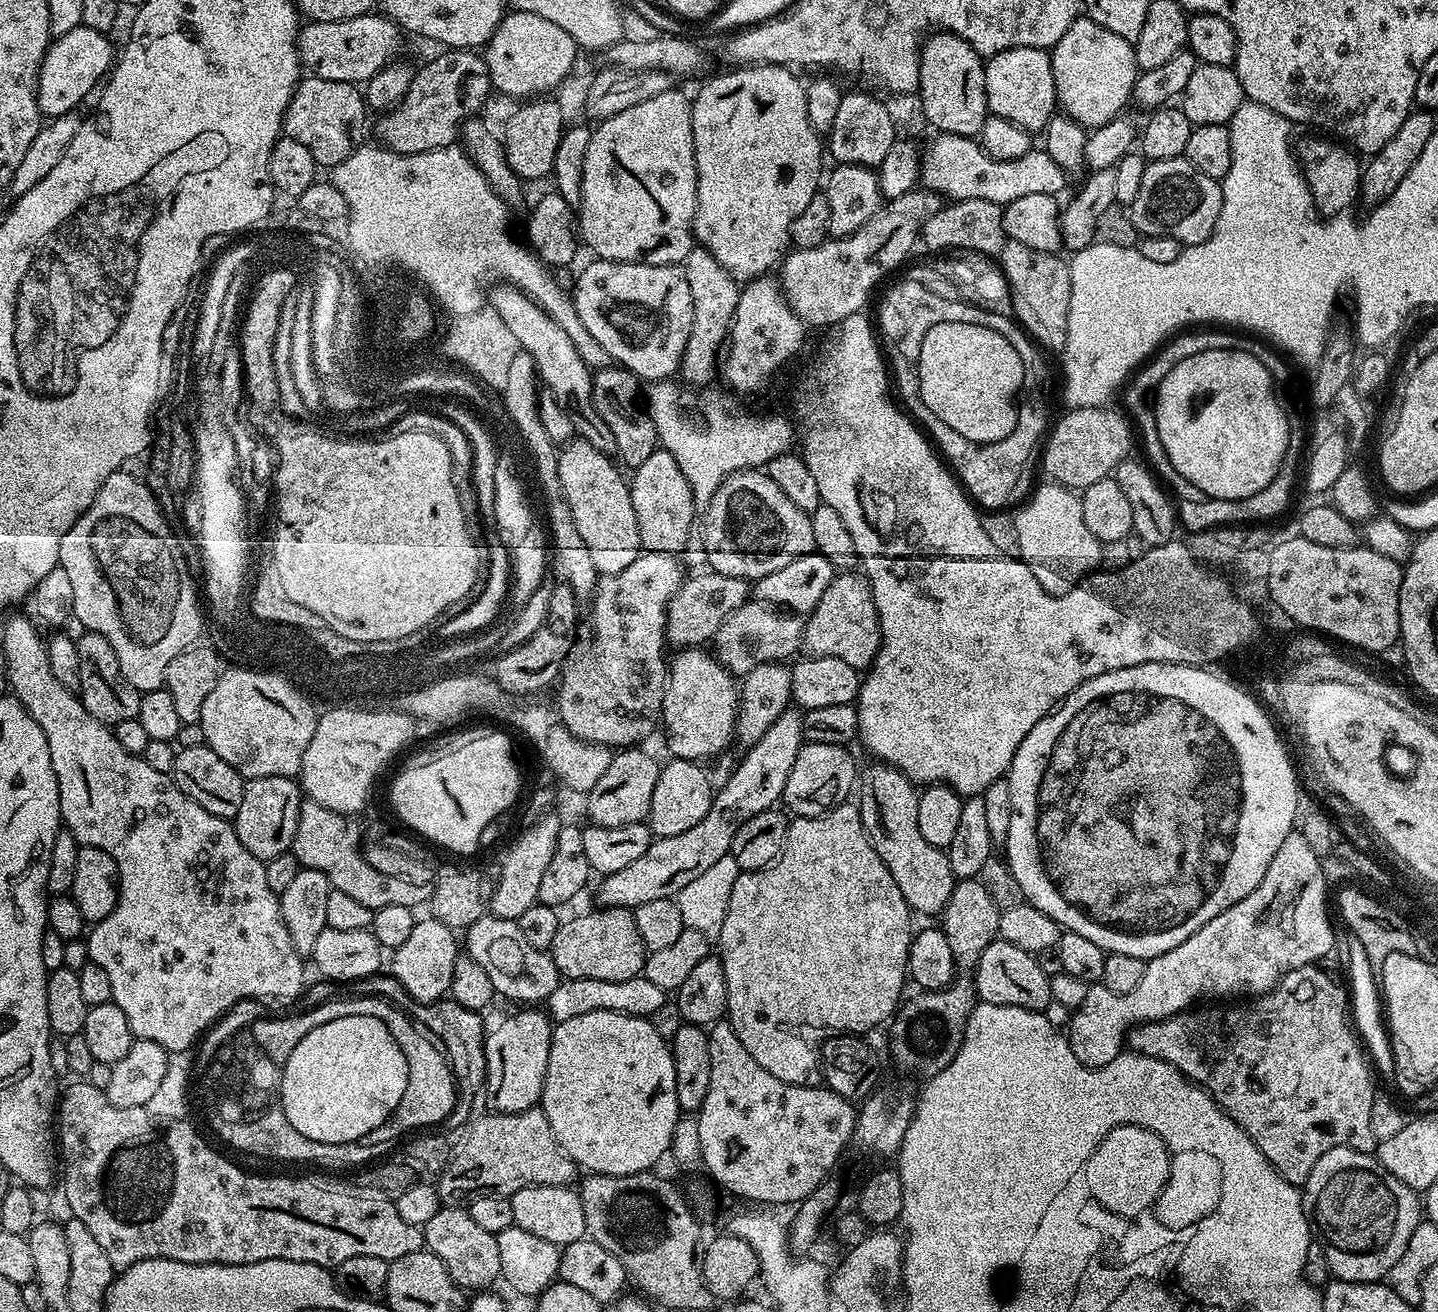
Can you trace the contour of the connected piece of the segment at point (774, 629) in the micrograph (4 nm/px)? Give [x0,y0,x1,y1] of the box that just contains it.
[714,602,804,678]

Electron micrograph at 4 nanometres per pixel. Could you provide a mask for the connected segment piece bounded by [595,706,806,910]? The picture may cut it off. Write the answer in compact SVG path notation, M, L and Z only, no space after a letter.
M788 707L762 734L758 743L751 745L740 760L740 765L732 772L732 777L724 785L715 789L710 810L702 822L682 830L682 834L661 836L653 839L650 850L637 858L633 864L603 877L596 892L596 904L601 908L631 908L635 910L642 902L654 902L657 898L671 900L684 886L709 870L714 862L732 851L734 834L754 814L762 814L775 809L781 803L786 788L786 778L790 778L790 769L798 750L805 744L804 718L795 707Z

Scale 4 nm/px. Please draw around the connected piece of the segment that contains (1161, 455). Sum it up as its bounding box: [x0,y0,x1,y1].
[1126,330,1204,493]

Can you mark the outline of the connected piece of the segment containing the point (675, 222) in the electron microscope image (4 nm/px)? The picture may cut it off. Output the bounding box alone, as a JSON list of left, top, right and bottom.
[578,90,696,265]

